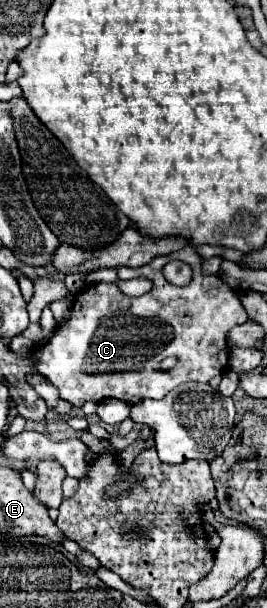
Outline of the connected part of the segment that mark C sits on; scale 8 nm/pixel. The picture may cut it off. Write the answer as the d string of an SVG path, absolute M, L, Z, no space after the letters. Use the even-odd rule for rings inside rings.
M193 246L169 256L159 256L137 270L117 268L117 274L119 278L151 278L153 290L141 298L129 298L117 284L89 284L89 288L75 298L71 318L63 322L43 346L35 344L31 350L35 372L57 386L63 400L73 404L73 408L107 398L117 398L133 406L145 398L159 400L189 380L209 382L225 370L229 356L227 332L247 322L247 312L239 296L219 276L201 274L201 258ZM171 260L181 260L191 266L193 280L189 286L171 288L163 278L161 270ZM179 314L195 316L193 322L181 324ZM147 318L159 318L171 324L171 328L147 328ZM169 356L179 358L179 362L175 368L163 372L159 364ZM83 374L91 374L93 378L83 378Z

